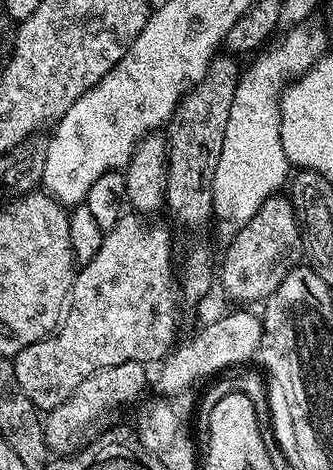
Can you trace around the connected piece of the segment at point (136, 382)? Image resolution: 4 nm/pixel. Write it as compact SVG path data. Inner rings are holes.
M124 361L124 365L112 365L108 369L100 369L83 381L64 401L64 405L56 405L56 409L45 412L42 428L46 443L54 453L73 453L83 446L87 438L86 430L93 425L97 419L105 417L109 411L122 407L125 403L134 402L138 394L146 387L147 364L136 361ZM83 438L83 439L82 439Z

